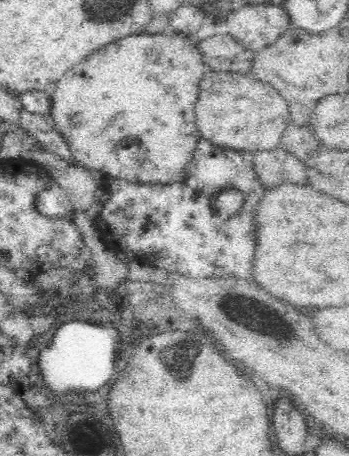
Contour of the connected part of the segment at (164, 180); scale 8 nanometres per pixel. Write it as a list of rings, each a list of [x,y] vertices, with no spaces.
[[[164,33],[162,35],[134,35],[130,39],[120,39],[118,43],[112,43],[110,47],[102,47],[100,51],[90,55],[90,59],[86,59],[80,65],[72,67],[58,81],[48,115],[51,118],[54,129],[60,134],[60,137],[63,137],[63,141],[67,143],[71,151],[71,162],[78,166],[84,166],[104,178],[120,178],[141,184],[169,184],[178,179],[182,180],[182,173],[185,173],[185,171],[182,171],[182,167],[186,167],[186,164],[189,163],[192,152],[197,146],[196,143],[201,140],[201,135],[195,122],[194,102],[199,96],[199,83],[204,75],[202,71],[208,71],[202,61],[201,53],[195,47],[195,39],[186,36],[182,37],[181,33],[176,33],[176,35],[164,35]]]

